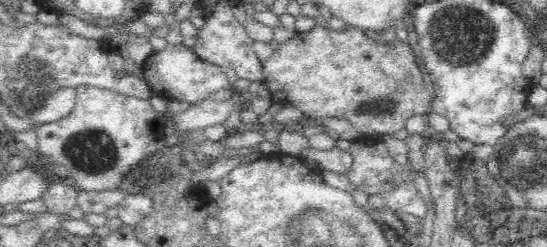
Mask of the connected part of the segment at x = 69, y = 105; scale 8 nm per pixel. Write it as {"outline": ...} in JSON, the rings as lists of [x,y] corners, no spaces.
{"outline":[[[62,88],[56,94],[52,94],[46,104],[42,102],[42,108],[38,112],[34,112],[30,116],[30,120],[34,124],[58,122],[58,120],[66,118],[70,112],[74,112],[76,100],[78,100],[78,90],[76,88]]]}

